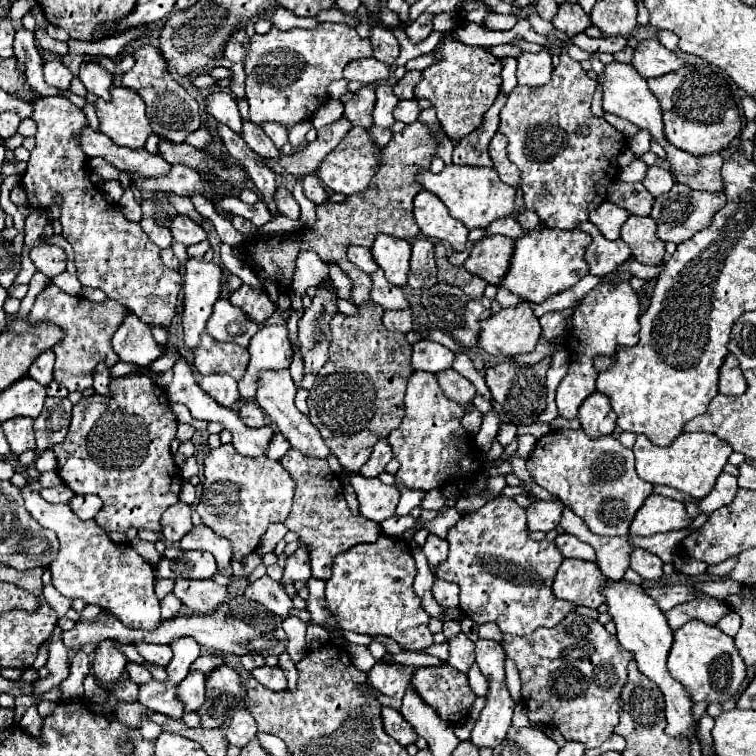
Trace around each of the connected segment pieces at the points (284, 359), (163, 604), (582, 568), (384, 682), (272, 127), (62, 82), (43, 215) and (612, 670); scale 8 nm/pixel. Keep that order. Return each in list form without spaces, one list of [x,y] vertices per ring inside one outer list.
[[[286,325],[262,327],[248,345],[250,363],[244,377],[238,381],[240,397],[254,399],[260,371],[284,371],[292,363],[292,345]]]
[[[166,595],[160,601],[160,609],[162,609],[162,619],[170,619],[178,615],[178,599],[174,595]]]
[[[564,559],[554,577],[554,595],[574,605],[584,605],[598,609],[606,599],[600,595],[600,585],[604,575],[598,571],[596,563],[582,559]]]
[[[378,661],[366,675],[368,675],[368,683],[374,689],[378,689],[382,695],[388,695],[392,699],[402,699],[404,687],[408,687],[410,683],[412,671]]]
[[[266,123],[262,129],[268,131],[268,135],[272,137],[274,145],[276,145],[278,149],[282,149],[282,145],[286,145],[286,141],[288,141],[288,133],[286,133],[284,127],[280,127],[280,125],[276,125],[276,123]]]
[[[46,61],[44,63],[44,81],[52,87],[66,91],[72,81],[72,73],[60,61]]]
[[[38,209],[25,219],[24,247],[33,248],[42,243],[39,238],[48,222],[46,210]]]
[[[570,613],[552,629],[540,627],[524,637],[502,635],[502,647],[520,671],[522,701],[532,723],[552,725],[566,737],[566,741],[582,743],[586,749],[600,747],[614,733],[620,715],[620,691],[626,683],[626,665],[632,659],[632,653],[624,651],[616,635],[608,633],[600,621]]]

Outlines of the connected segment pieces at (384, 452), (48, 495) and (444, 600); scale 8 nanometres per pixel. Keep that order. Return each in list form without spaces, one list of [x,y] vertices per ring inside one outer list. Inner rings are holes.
[[[378,439],[374,449],[372,449],[368,463],[362,467],[360,473],[364,477],[378,477],[384,471],[384,467],[388,465],[390,459],[392,459],[392,449],[388,447],[388,439]]]
[[[60,483],[58,487],[52,487],[52,489],[42,489],[40,491],[40,495],[42,495],[42,499],[46,499],[48,503],[68,503],[70,499],[72,499],[72,491],[64,485],[64,483]]]
[[[436,579],[432,585],[432,595],[442,607],[458,607],[458,585]]]

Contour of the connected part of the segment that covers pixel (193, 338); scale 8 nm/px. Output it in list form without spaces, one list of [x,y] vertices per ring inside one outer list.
[[[190,259],[186,263],[182,327],[186,347],[192,351],[196,351],[200,345],[200,335],[208,317],[212,315],[212,305],[220,297],[220,281],[222,267],[218,263],[206,263],[198,259]]]

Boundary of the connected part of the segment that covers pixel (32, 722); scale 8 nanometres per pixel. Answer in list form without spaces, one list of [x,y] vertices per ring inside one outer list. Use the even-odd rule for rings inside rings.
[[[30,707],[22,719],[20,719],[20,729],[24,729],[26,733],[30,733],[32,737],[40,737],[40,729],[42,729],[42,717],[38,715],[36,707]]]

